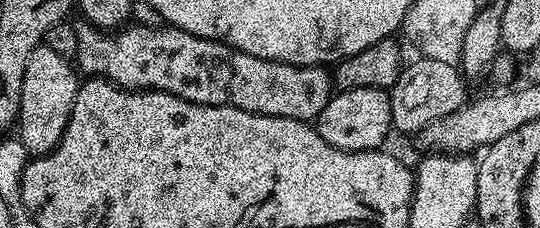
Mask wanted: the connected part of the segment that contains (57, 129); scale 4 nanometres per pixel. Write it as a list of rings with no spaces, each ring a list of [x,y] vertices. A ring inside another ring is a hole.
[[[47,46],[36,48],[34,54],[30,54],[30,62],[26,62],[26,78],[22,78],[18,138],[28,147],[29,153],[51,152],[66,130],[78,87],[77,73],[74,68],[72,73],[71,67],[73,68],[73,65],[65,56],[55,53]]]

